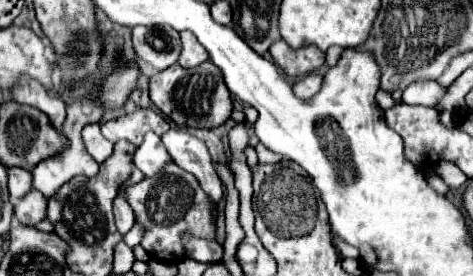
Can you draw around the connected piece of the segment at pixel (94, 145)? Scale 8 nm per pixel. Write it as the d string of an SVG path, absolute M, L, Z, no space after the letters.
M88 124L88 126L84 126L84 130L82 130L82 140L84 140L84 146L86 146L88 154L90 154L98 164L102 164L102 162L112 154L112 142L108 142L108 140L102 136L98 124Z

